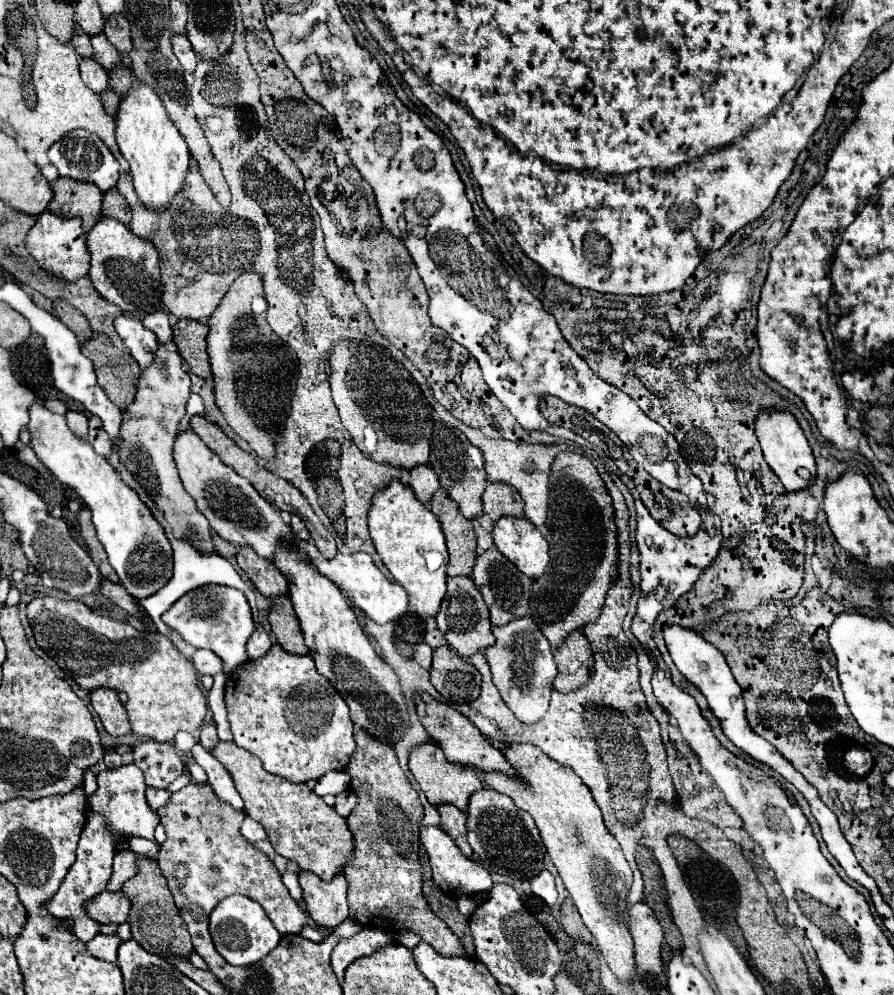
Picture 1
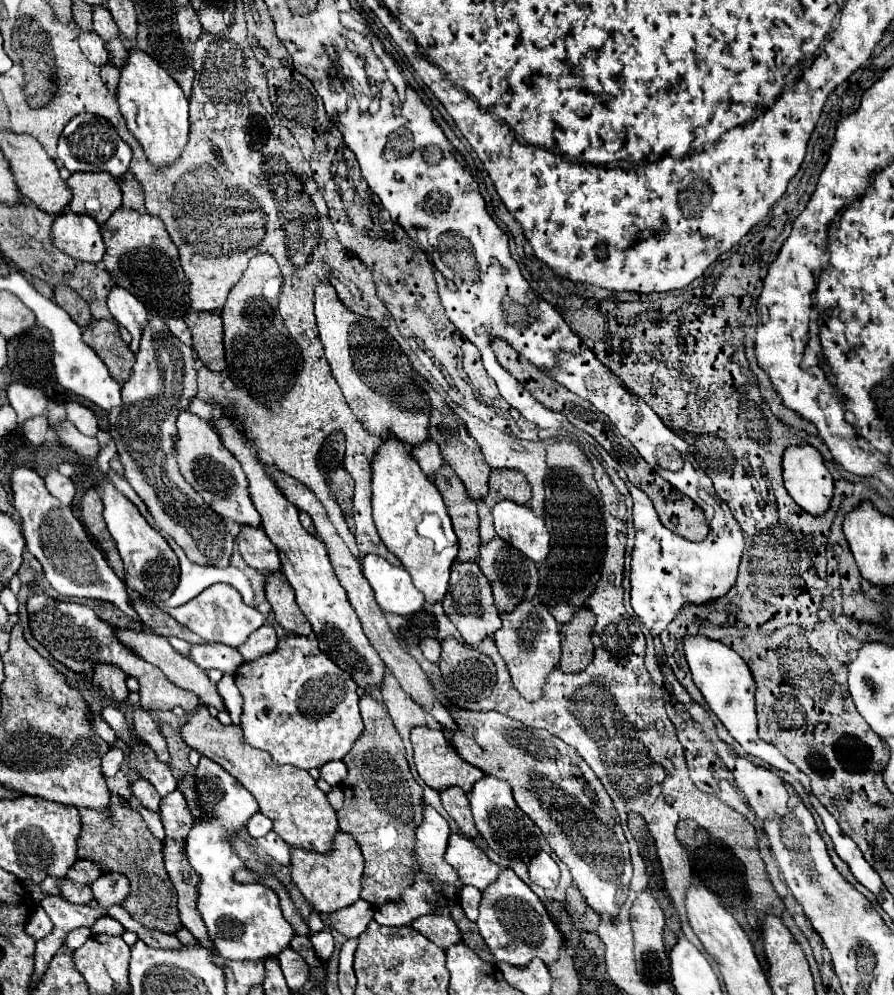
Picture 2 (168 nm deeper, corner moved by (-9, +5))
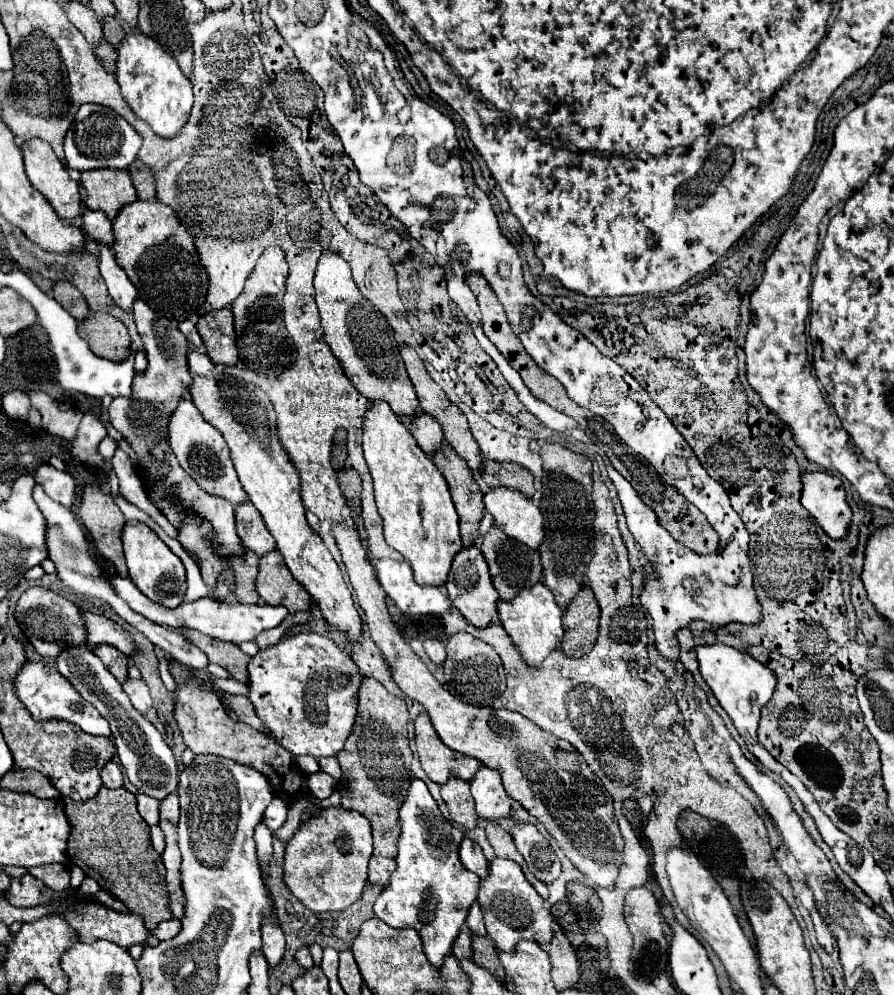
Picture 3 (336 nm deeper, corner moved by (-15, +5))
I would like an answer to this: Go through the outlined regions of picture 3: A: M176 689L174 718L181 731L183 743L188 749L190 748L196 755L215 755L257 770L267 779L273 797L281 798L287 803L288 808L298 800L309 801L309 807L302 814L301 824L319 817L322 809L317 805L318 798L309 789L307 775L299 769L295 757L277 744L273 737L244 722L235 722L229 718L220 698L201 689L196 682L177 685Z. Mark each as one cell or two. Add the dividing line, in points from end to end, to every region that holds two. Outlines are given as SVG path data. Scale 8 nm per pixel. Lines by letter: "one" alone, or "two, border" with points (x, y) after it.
A: one

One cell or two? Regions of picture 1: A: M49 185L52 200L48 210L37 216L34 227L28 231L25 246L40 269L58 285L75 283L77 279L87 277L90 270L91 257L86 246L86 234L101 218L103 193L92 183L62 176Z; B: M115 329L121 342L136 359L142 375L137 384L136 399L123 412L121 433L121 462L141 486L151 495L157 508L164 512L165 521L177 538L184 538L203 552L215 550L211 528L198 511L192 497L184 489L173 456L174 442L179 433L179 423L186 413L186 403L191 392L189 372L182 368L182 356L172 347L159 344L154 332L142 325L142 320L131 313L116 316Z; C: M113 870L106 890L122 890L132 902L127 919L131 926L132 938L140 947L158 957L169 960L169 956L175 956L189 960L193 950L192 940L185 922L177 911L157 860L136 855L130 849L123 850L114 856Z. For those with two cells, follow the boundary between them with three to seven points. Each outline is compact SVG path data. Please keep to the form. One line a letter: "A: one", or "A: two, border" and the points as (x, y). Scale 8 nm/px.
A: two, border (48, 210), (59, 216), (78, 217), (81, 223), (80, 226), (86, 233)
B: two, border (159, 344), (152, 354), (152, 360), (142, 370)
C: two, border (137, 855), (137, 872), (121, 889)

